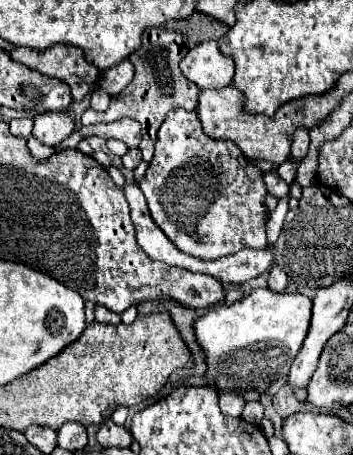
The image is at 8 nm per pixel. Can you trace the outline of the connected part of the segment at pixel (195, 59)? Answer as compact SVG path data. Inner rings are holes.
M203 41L181 59L181 73L197 87L221 89L231 85L235 63L223 55L215 41Z

